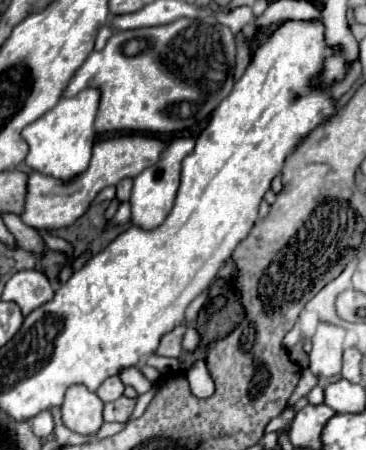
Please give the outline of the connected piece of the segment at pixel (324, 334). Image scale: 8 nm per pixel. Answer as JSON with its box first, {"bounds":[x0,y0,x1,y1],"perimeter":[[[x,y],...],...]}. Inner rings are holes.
{"bounds":[309,322,345,380],"perimeter":[[[321,322],[315,336],[311,338],[313,350],[309,354],[309,370],[325,380],[341,372],[341,354],[343,354],[345,328]]]}

